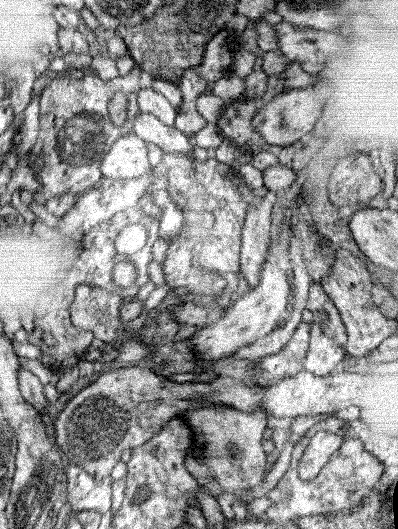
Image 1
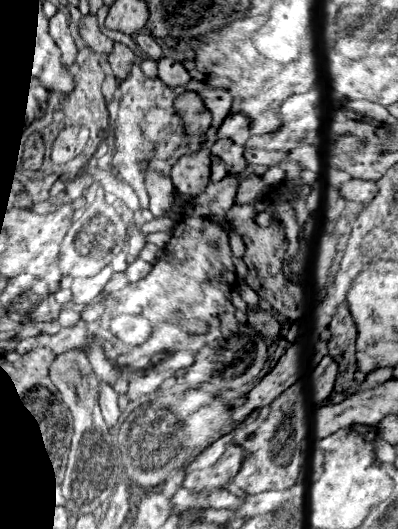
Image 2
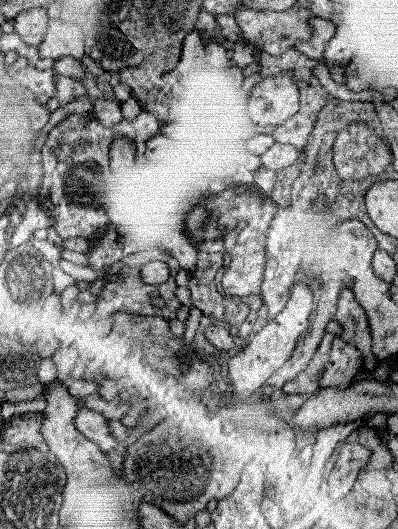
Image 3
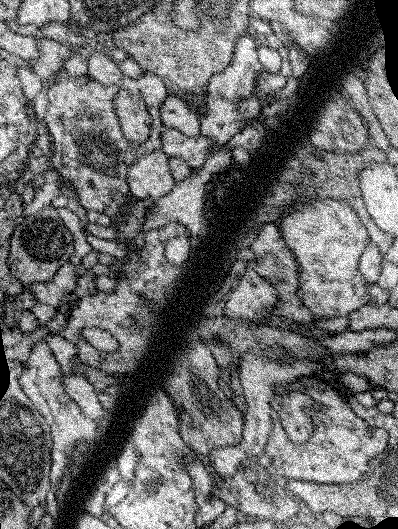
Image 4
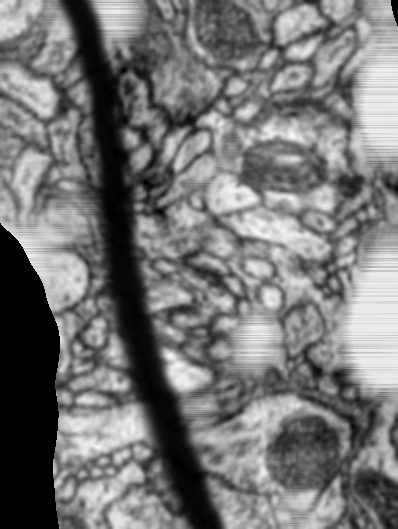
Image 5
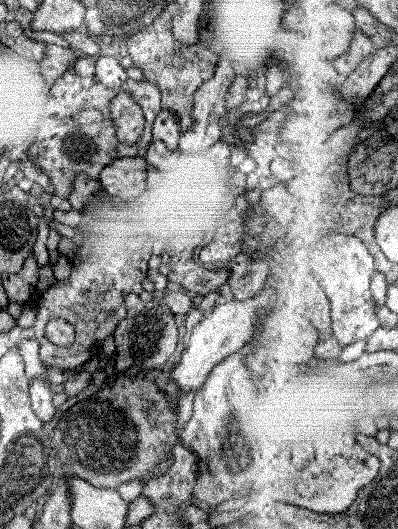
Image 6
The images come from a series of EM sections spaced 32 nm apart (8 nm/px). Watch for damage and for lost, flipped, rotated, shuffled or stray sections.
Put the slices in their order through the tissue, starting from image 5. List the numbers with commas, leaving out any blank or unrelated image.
5, 1, 3, 4, 6, 2

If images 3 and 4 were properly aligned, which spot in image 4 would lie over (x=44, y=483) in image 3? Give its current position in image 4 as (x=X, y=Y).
(x=32, y=442)

